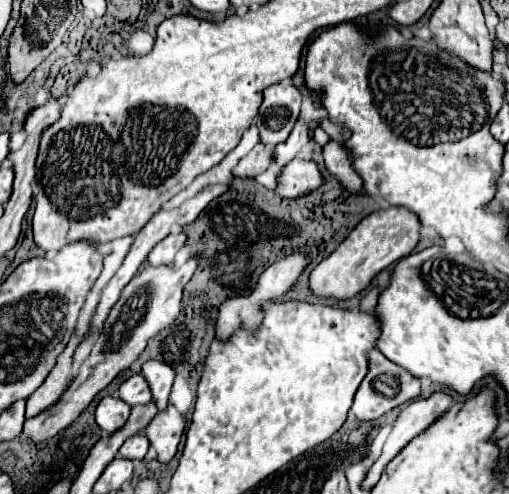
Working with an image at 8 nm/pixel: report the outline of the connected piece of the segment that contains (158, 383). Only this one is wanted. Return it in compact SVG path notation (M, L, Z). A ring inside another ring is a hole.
M148 360L142 366L142 374L150 384L150 390L152 390L152 396L156 400L158 412L166 410L168 408L168 396L170 396L174 376L176 376L174 368L164 364L164 362L158 362L158 360Z

